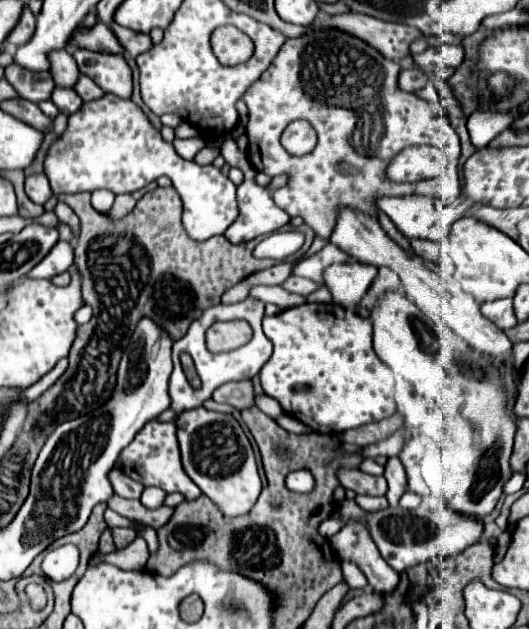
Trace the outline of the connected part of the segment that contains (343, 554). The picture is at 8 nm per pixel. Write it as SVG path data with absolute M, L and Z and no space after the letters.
M348 521L334 537L330 537L330 545L338 559L350 559L364 571L376 593L388 595L398 585L398 573L382 559L364 523Z

